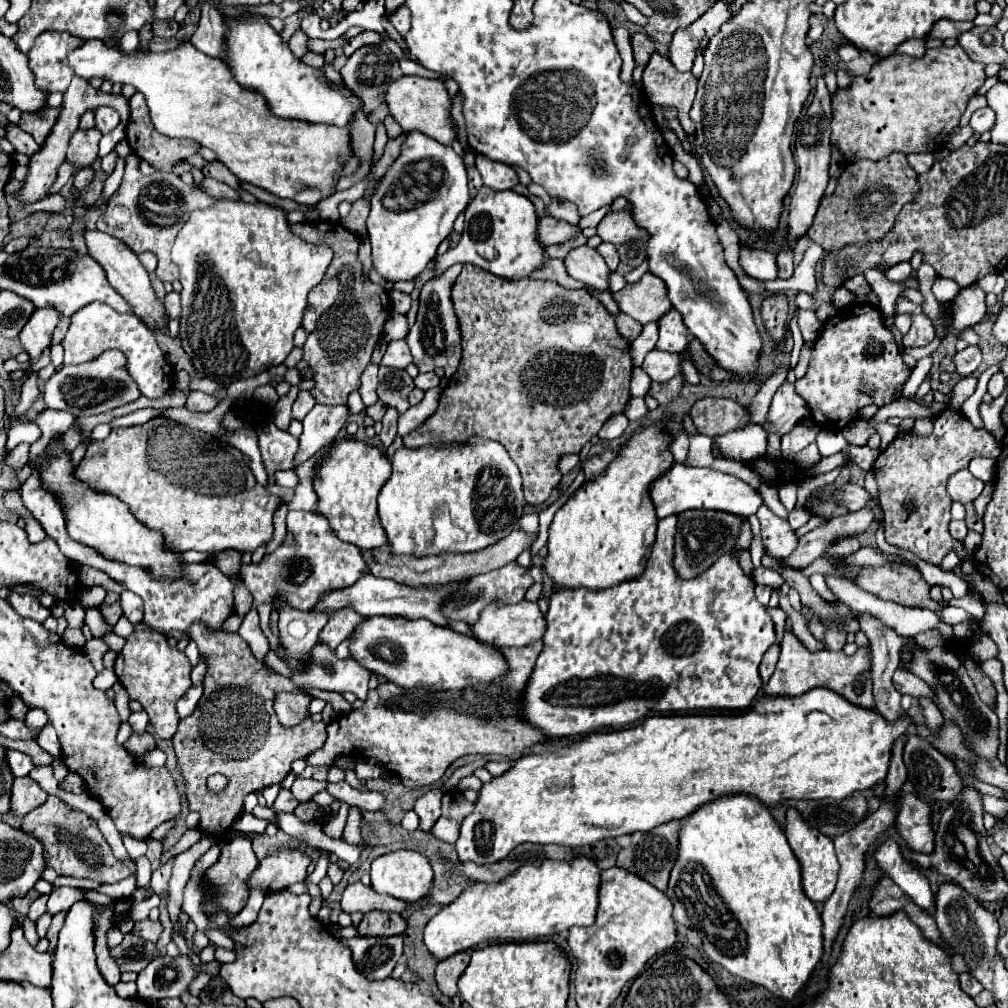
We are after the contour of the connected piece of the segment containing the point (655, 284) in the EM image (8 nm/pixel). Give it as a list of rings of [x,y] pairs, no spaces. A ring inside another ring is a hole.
[[[645,273],[637,283],[625,285],[621,291],[613,293],[613,299],[621,313],[637,319],[643,325],[661,319],[671,309],[665,283],[651,273]]]

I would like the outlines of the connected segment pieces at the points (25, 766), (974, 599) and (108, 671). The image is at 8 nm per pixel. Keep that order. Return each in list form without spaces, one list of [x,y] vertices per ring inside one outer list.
[[[7,751],[5,757],[7,757],[7,763],[9,763],[13,777],[25,777],[33,769],[33,761],[21,751]]]
[[[969,589],[965,597],[961,597],[960,599],[953,598],[953,601],[949,601],[949,603],[942,603],[944,606],[953,605],[961,607],[961,609],[965,609],[971,617],[975,617],[975,621],[981,621],[981,619],[983,619],[983,615],[985,615],[983,599],[981,599],[981,595],[979,595],[975,589]]]
[[[105,668],[93,680],[93,686],[97,689],[107,691],[118,681],[113,668]]]

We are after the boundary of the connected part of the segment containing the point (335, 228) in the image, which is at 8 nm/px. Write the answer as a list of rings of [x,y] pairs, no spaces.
[[[303,221],[291,225],[291,231],[313,245],[331,247],[335,253],[325,277],[309,293],[309,305],[303,317],[303,329],[307,331],[303,359],[317,371],[313,377],[315,387],[311,389],[317,403],[341,405],[347,403],[351,391],[359,389],[359,375],[369,365],[375,343],[383,335],[391,301],[383,287],[371,283],[371,279],[363,279],[363,265],[357,257],[361,241],[343,225],[331,221]]]

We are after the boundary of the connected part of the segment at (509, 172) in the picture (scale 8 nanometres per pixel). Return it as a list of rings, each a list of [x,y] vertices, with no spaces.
[[[477,155],[477,169],[483,177],[485,187],[491,187],[495,191],[513,189],[519,183],[519,177],[517,177],[513,167],[499,163],[499,161],[493,161],[485,155]]]

